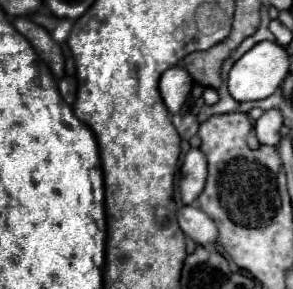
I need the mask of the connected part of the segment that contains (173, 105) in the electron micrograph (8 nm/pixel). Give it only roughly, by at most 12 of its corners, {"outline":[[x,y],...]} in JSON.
{"outline":[[181,67],[161,75],[159,91],[169,113],[181,109],[193,81]]}

